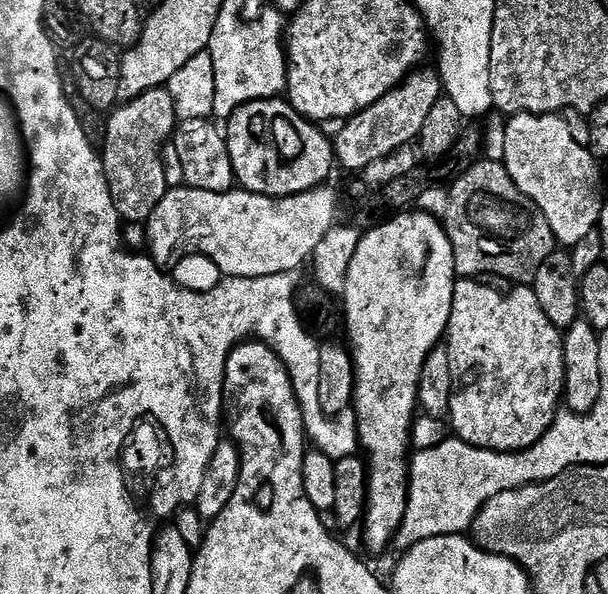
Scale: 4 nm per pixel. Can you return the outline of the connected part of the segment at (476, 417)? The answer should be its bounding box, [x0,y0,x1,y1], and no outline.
[447,277,565,451]

